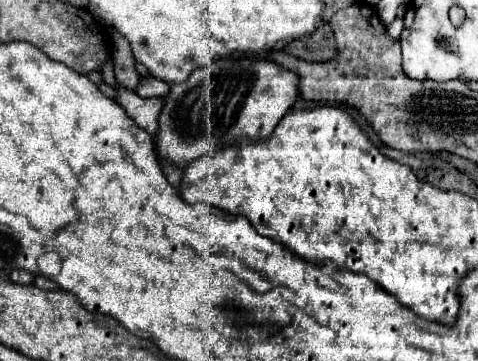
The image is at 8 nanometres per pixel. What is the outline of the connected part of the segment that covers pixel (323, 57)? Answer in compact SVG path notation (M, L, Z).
M320 23L312 37L292 41L286 51L304 61L330 61L336 55L336 43L328 23Z

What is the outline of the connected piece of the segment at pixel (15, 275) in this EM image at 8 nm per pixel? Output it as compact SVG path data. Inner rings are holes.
M16 269L16 271L10 271L10 281L20 283L20 285L30 285L30 283L34 283L34 275L24 269Z

